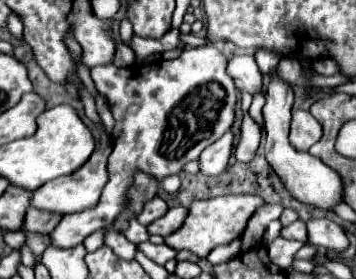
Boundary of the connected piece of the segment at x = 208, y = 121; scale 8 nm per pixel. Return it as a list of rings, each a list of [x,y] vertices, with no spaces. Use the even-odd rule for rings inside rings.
[[[204,45],[204,47],[184,47],[180,57],[170,61],[160,59],[160,63],[130,65],[124,69],[108,63],[92,69],[92,79],[96,83],[96,89],[106,95],[110,111],[116,121],[112,133],[114,145],[108,157],[108,183],[104,185],[96,207],[86,209],[82,213],[68,213],[60,219],[56,229],[50,233],[50,245],[60,249],[76,247],[96,229],[102,227],[108,229],[116,219],[116,215],[124,209],[126,189],[132,183],[132,175],[136,169],[152,173],[162,181],[166,175],[180,173],[188,161],[194,161],[204,147],[214,143],[214,139],[220,139],[232,127],[238,89],[234,87],[234,81],[226,75],[226,63],[228,59],[214,45]]]

